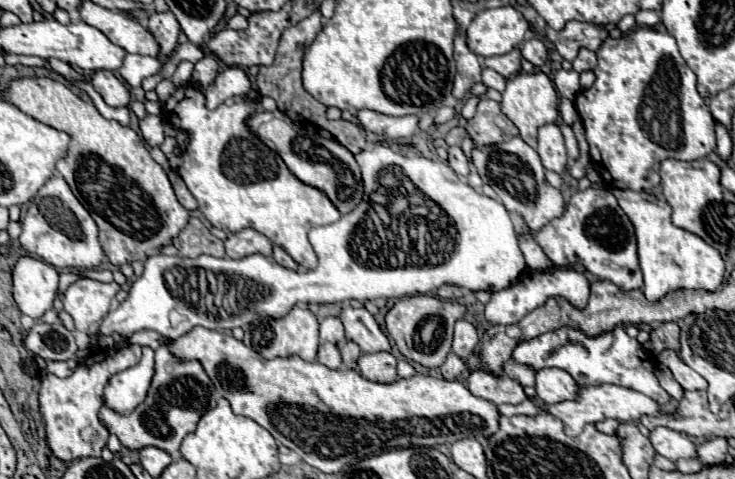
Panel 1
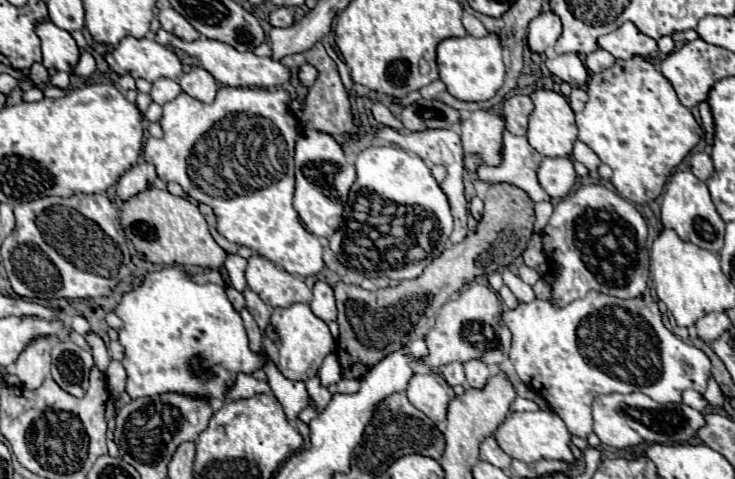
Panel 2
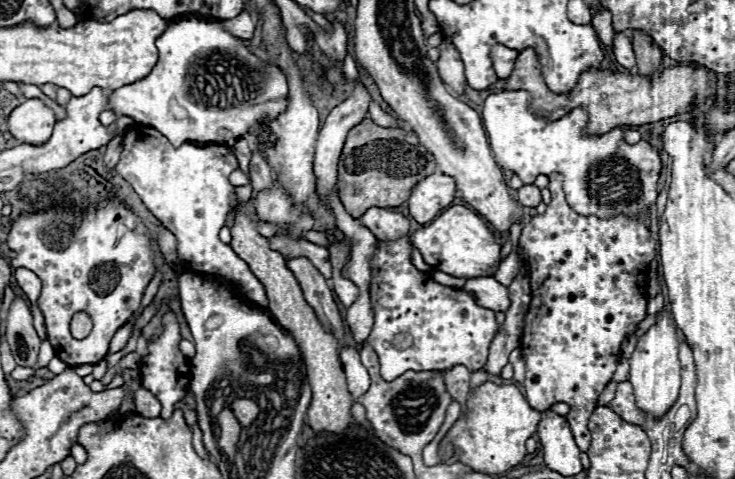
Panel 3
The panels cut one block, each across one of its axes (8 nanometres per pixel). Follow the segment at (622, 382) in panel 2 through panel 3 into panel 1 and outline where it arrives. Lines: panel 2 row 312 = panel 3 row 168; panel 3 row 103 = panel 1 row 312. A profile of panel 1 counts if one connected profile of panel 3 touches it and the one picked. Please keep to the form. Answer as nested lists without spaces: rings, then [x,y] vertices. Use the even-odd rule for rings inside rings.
[[[554,268],[554,270],[546,270],[546,272],[528,272],[520,278],[520,282],[512,284],[510,288],[494,292],[490,302],[486,304],[484,314],[486,314],[490,324],[516,324],[528,312],[542,306],[552,296],[562,296],[562,298],[570,300],[574,306],[584,308],[586,300],[588,300],[588,294],[590,294],[590,282],[580,272],[566,270],[566,268]]]

